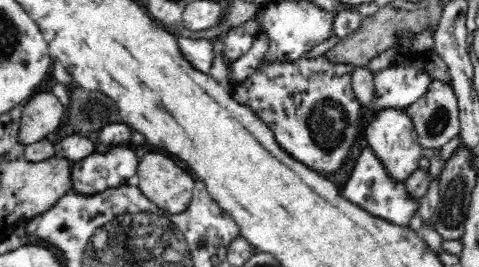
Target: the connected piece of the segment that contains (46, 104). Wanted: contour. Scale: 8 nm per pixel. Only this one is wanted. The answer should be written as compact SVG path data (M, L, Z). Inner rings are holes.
M39 93L23 104L23 114L19 125L19 145L27 147L43 141L62 126L65 109L53 93Z

